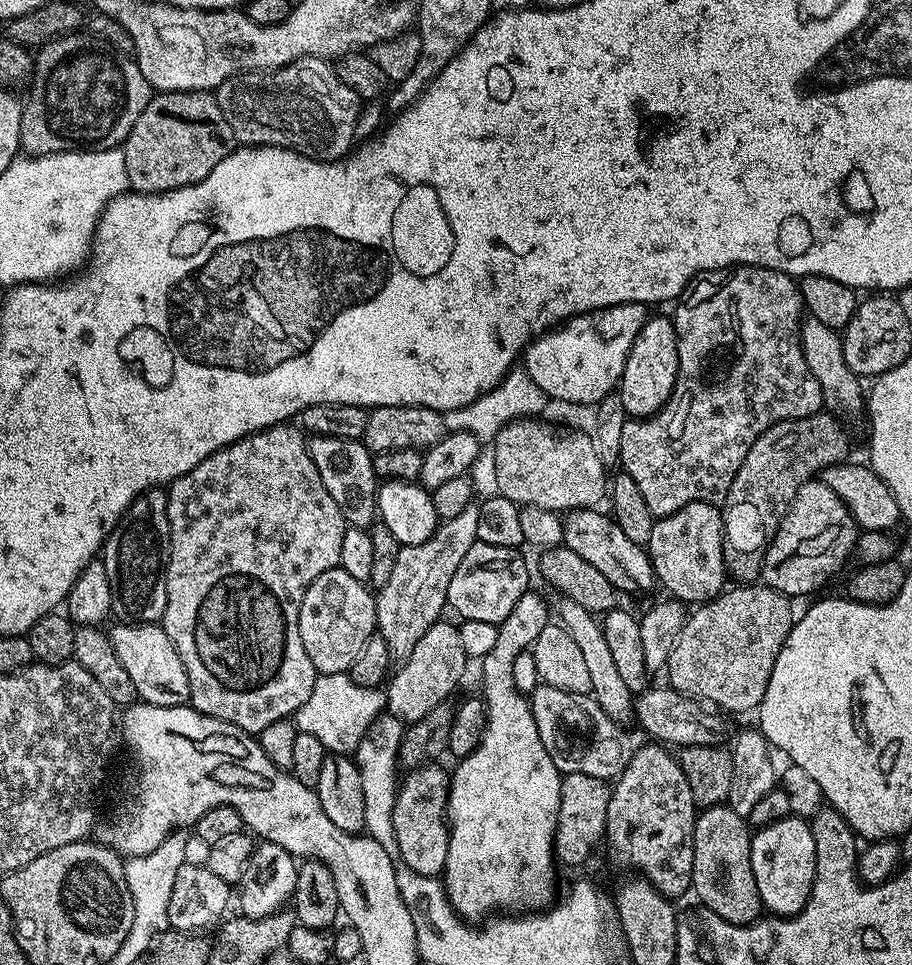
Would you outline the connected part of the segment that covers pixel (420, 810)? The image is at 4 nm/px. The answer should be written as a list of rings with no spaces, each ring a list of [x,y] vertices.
[[[425,766],[411,769],[408,777],[399,781],[396,789],[396,801],[392,811],[394,822],[394,838],[396,839],[396,852],[402,861],[403,867],[414,870],[423,876],[439,877],[446,866],[446,854],[448,853],[448,785],[450,776],[447,771],[436,768],[440,766]]]

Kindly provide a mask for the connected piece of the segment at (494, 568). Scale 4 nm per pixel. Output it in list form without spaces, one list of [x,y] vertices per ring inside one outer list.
[[[477,542],[470,546],[466,558],[454,570],[454,578],[450,578],[447,607],[461,616],[461,621],[488,622],[499,626],[514,610],[518,598],[529,591],[528,564],[520,557],[521,553],[514,548],[490,546]]]

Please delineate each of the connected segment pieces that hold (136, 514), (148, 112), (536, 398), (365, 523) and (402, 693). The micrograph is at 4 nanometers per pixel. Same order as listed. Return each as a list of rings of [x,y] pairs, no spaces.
[[[163,487],[146,490],[122,514],[120,521],[105,540],[102,559],[110,578],[112,616],[126,624],[155,624],[163,621],[166,610],[166,570],[170,554],[170,522],[168,521],[168,493]]]
[[[162,92],[153,95],[146,110],[138,114],[138,122],[134,122],[134,130],[130,130],[122,147],[129,189],[153,193],[169,192],[171,188],[190,186],[206,178],[206,174],[210,174],[210,170],[214,170],[214,166],[218,166],[218,162],[233,151],[234,141],[230,122],[226,122],[212,92]]]
[[[516,366],[507,372],[502,383],[491,388],[489,392],[482,393],[474,402],[443,413],[444,427],[450,432],[474,434],[474,438],[481,442],[491,442],[511,420],[539,417],[540,411],[549,407],[549,404],[548,395],[544,393],[542,386],[538,386],[538,382],[534,382],[534,378],[530,378],[530,374],[523,367]]]
[[[313,435],[308,440],[308,453],[314,458],[314,466],[318,466],[318,474],[322,477],[322,486],[330,490],[330,498],[342,510],[345,525],[354,528],[371,529],[377,519],[376,489],[378,477],[372,465],[373,453],[360,440],[347,440],[333,436]]]
[[[444,623],[430,626],[430,630],[418,638],[410,658],[402,661],[387,681],[387,711],[399,720],[411,722],[423,718],[429,710],[434,710],[434,706],[445,703],[448,695],[459,686],[464,667],[470,664],[469,656],[463,650],[459,627]]]

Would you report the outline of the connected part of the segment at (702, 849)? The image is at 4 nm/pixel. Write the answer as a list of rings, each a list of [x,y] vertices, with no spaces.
[[[727,803],[703,809],[694,826],[694,866],[691,891],[701,905],[731,924],[754,924],[762,916],[758,882],[754,882],[750,825]]]

